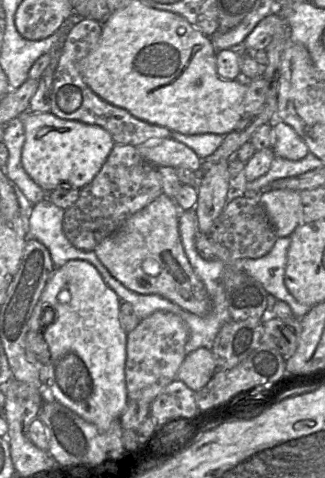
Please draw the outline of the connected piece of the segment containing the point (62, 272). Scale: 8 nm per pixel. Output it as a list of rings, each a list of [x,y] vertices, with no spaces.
[[[69,260],[54,269],[28,322],[28,333],[43,336],[49,351],[49,363],[40,364],[39,376],[46,394],[66,406],[99,430],[107,431],[126,409],[125,381],[127,333],[119,320],[121,300],[89,262]]]

